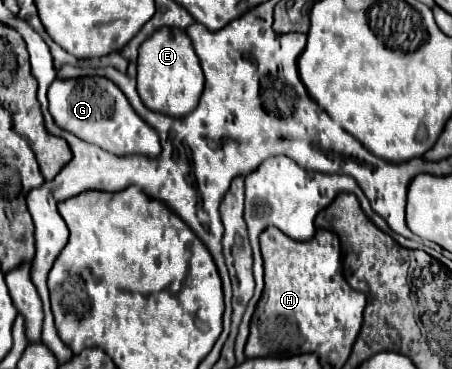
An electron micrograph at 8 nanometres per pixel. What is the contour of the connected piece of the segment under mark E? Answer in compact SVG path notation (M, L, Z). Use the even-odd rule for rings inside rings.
M161 27L139 47L137 91L151 111L171 117L189 115L189 111L197 107L203 91L203 69L185 31L177 27Z

